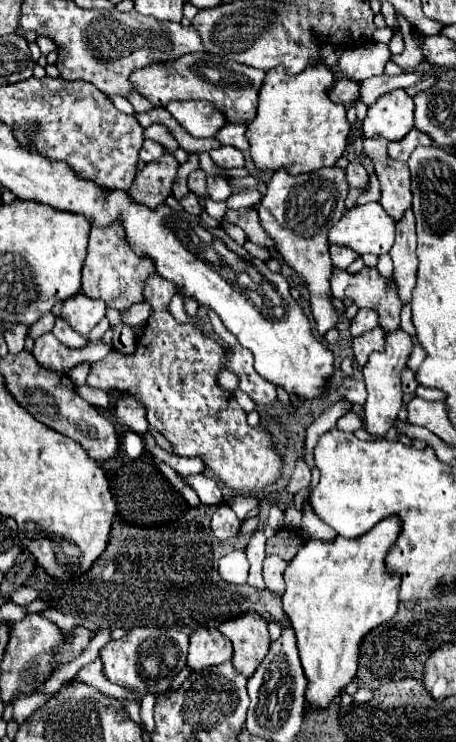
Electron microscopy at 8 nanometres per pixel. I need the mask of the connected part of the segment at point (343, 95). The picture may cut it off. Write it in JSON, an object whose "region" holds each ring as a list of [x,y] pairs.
{"region":[[[339,80],[329,96],[337,104],[353,104],[359,98],[359,84],[353,80]]]}

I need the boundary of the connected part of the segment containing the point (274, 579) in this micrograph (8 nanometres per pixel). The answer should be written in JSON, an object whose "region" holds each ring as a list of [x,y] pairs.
{"region":[[[267,556],[263,562],[265,584],[277,596],[283,596],[283,590],[285,590],[285,580],[283,580],[285,568],[287,568],[287,562],[279,556]]]}

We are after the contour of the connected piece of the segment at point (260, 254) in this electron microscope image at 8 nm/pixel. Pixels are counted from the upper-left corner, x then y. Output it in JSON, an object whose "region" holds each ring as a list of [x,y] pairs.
{"region":[[[249,240],[243,244],[243,248],[251,254],[251,258],[259,258],[259,260],[263,260],[263,262],[267,262],[267,260],[271,258],[271,252],[269,252],[267,248],[261,248],[261,246],[257,246],[257,244],[249,242]]]}

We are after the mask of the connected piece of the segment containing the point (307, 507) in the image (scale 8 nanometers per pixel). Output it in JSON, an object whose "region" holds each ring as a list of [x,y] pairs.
{"region":[[[305,502],[301,506],[303,510],[303,522],[301,522],[301,530],[309,534],[311,540],[321,540],[321,542],[333,542],[337,538],[335,530],[331,530],[331,526],[327,526],[317,514],[313,514],[311,504]]]}

